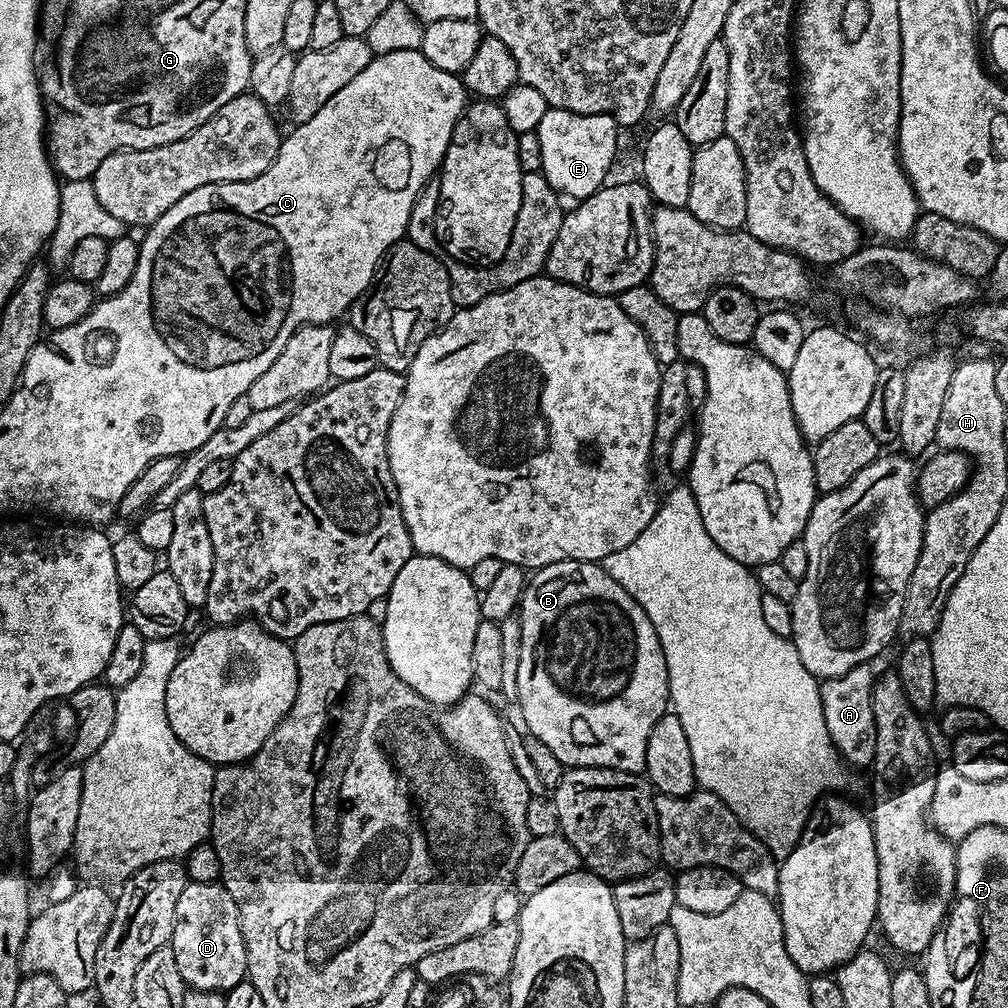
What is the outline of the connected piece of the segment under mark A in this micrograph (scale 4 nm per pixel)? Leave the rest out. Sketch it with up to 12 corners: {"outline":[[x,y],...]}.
{"outline":[[871,663],[820,680],[840,757],[867,769],[876,753]]}

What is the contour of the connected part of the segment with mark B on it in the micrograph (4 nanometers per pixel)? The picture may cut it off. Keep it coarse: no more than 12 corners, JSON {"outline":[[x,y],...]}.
{"outline":[[599,563],[531,573],[516,700],[568,768],[639,773],[670,708]]}

